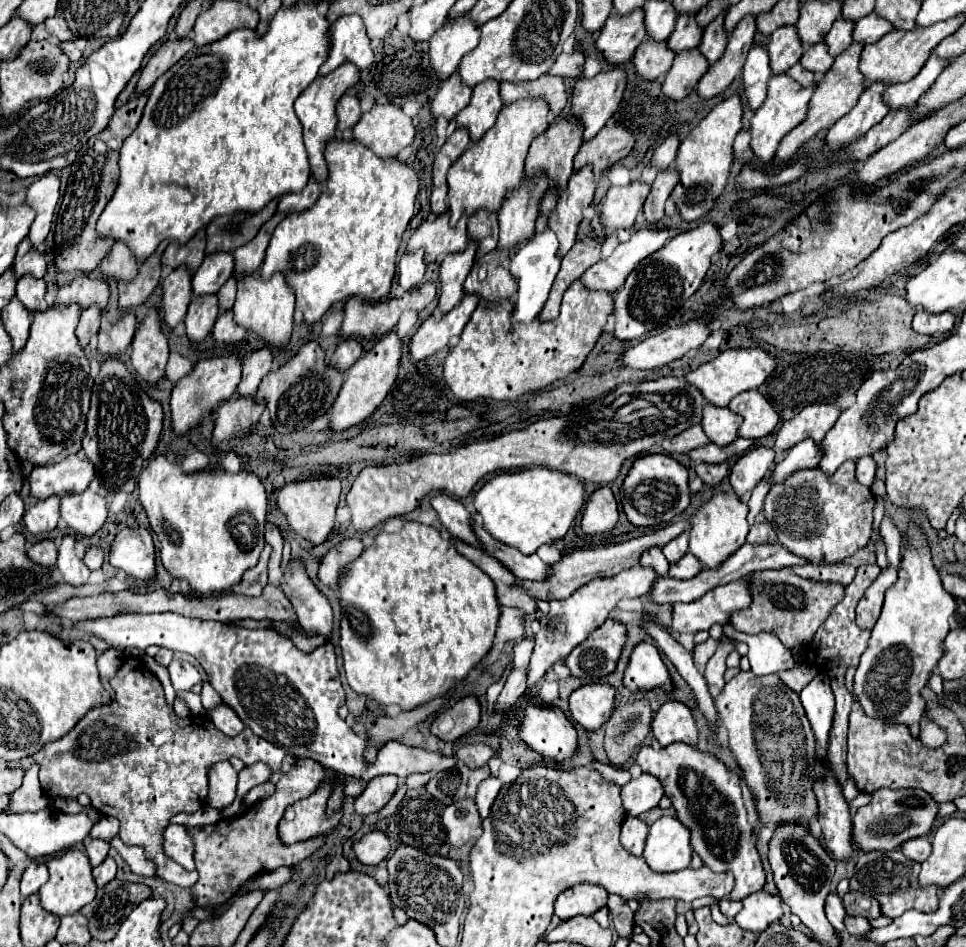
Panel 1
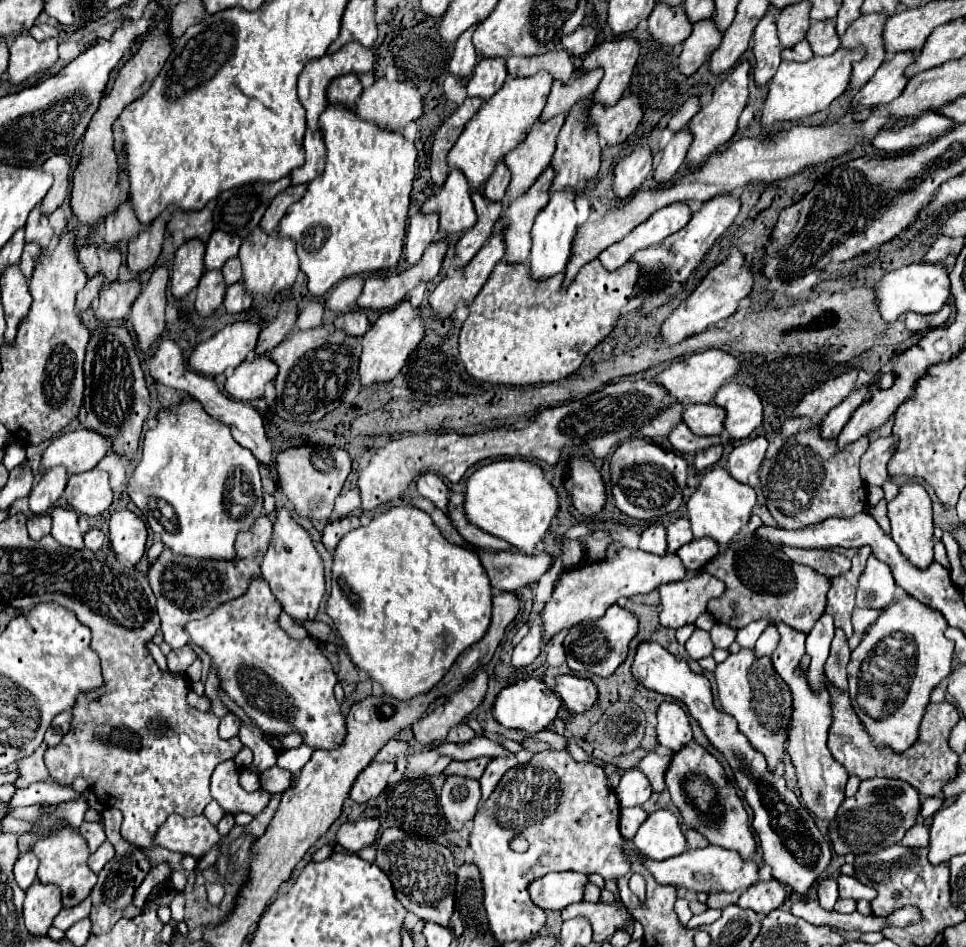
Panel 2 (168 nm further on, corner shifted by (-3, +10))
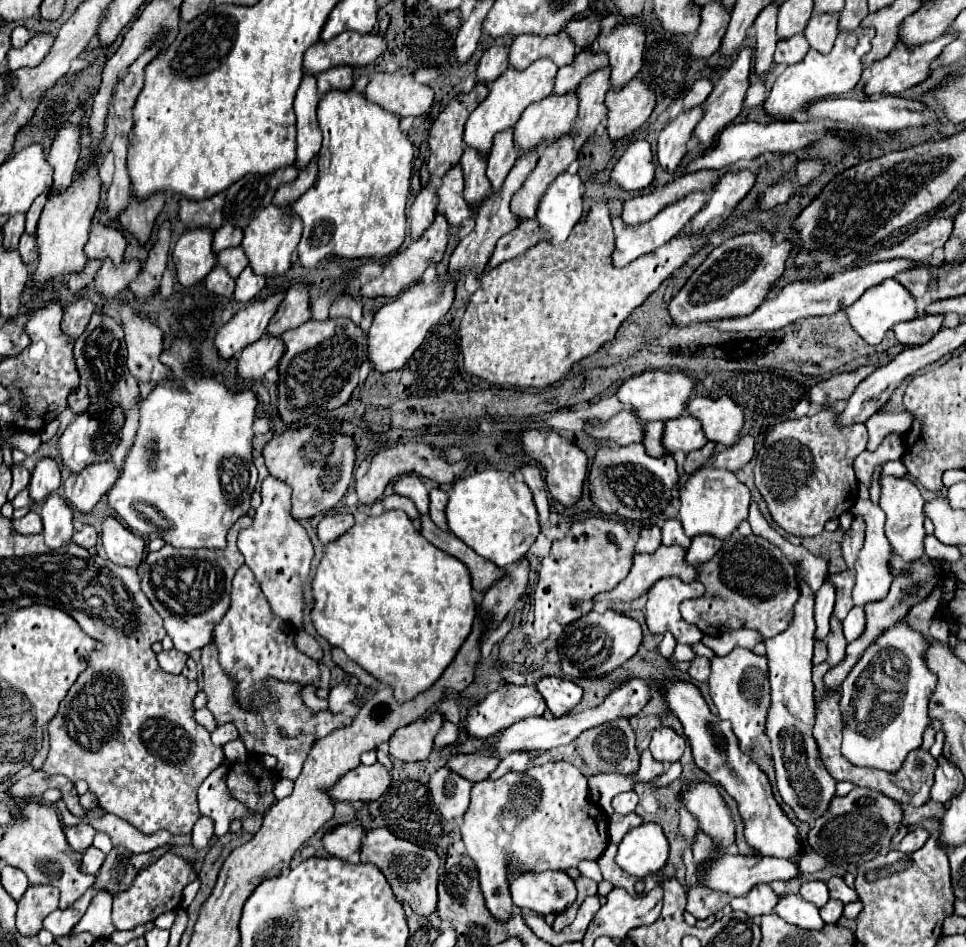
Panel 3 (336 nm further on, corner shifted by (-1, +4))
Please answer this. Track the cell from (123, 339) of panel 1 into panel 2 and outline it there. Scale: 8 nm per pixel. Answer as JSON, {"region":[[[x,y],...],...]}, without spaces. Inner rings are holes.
{"region":[[[137,279],[131,281],[105,281],[99,291],[99,303],[95,315],[99,319],[125,319],[137,299],[141,285]]]}

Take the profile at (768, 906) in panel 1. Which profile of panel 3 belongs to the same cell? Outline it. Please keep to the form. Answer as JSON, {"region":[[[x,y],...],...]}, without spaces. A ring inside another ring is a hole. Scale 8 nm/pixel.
{"region":[[[761,883],[757,887],[753,887],[753,891],[749,891],[749,895],[731,899],[731,907],[735,911],[747,913],[749,917],[761,917],[765,913],[771,913],[773,907],[777,905],[777,901],[779,901],[779,897],[771,889],[771,885]]]}

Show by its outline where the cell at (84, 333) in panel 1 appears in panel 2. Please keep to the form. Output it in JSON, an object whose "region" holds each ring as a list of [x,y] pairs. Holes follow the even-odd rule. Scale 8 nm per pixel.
{"region":[[[103,275],[91,277],[91,279],[87,281],[87,285],[77,293],[77,309],[79,309],[79,311],[85,311],[87,307],[93,305],[93,301],[97,299],[99,289],[103,287],[103,283],[105,283],[105,277],[103,277]]]}

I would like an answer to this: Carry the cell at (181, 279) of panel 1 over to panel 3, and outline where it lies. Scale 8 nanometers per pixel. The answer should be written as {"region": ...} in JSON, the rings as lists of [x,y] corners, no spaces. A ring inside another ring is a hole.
{"region":[[[205,229],[187,231],[177,241],[173,249],[173,263],[177,269],[177,279],[183,287],[199,283],[215,267],[211,241],[213,235]]]}

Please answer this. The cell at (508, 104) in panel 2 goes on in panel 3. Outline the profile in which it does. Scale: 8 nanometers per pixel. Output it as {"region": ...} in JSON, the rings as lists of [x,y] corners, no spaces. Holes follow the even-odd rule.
{"region":[[[539,59],[537,63],[529,65],[525,71],[515,71],[509,67],[499,79],[495,79],[491,83],[491,91],[489,91],[487,99],[469,115],[469,119],[465,123],[465,133],[463,133],[465,145],[479,151],[483,157],[487,157],[491,153],[493,139],[499,131],[515,127],[521,113],[531,103],[537,103],[553,93],[555,73],[557,73],[557,65],[553,65],[551,59]]]}

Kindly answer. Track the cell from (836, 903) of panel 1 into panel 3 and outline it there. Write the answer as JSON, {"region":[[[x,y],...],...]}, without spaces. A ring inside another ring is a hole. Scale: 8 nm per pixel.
{"region":[[[807,881],[801,887],[801,897],[815,903],[817,907],[823,907],[829,901],[829,889],[823,881]]]}

